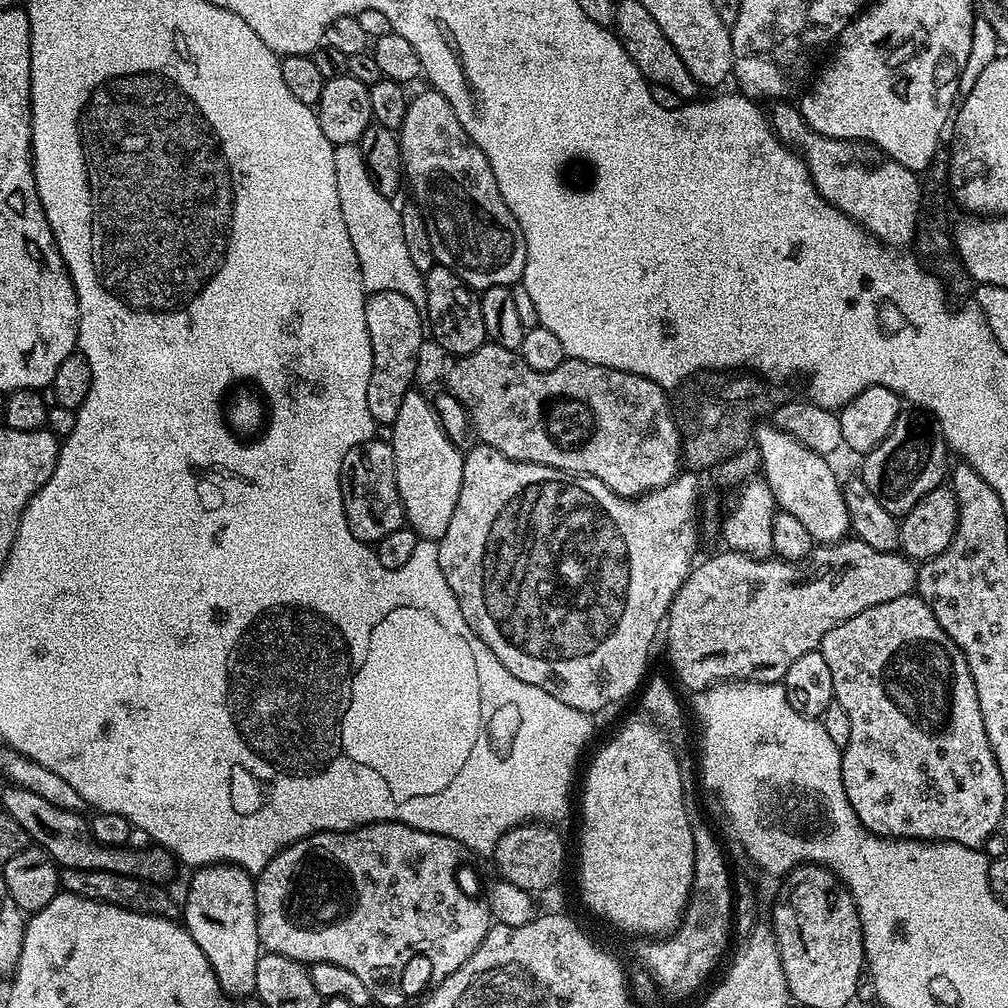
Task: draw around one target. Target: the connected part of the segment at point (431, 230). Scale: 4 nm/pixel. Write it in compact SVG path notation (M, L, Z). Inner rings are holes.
M427 91L409 99L406 118L398 130L398 135L400 156L404 159L404 180L416 195L416 207L424 213L426 230L434 246L437 265L454 270L454 274L458 274L458 278L462 278L473 290L503 284L511 286L523 281L526 266L524 235L498 190L498 182L494 182L494 170L490 170L486 154L482 154L470 134L462 130L462 122L458 122L458 114L454 114L450 102L446 102L440 92Z

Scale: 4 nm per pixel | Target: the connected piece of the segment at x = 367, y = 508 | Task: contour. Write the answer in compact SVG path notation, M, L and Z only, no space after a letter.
M373 438L354 446L342 458L340 489L346 522L354 538L375 542L394 534L394 530L405 527L404 503L398 494L394 450L387 439Z

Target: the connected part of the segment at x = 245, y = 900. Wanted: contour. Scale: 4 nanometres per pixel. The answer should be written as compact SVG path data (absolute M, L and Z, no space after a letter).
M207 864L191 875L188 897L182 900L182 923L198 942L198 950L206 954L221 992L229 998L251 997L256 991L254 970L262 955L253 877L234 864Z

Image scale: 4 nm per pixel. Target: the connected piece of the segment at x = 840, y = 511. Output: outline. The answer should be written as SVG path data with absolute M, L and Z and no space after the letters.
M768 422L755 425L755 444L760 451L760 464L764 467L762 478L774 494L777 509L794 514L794 518L798 518L798 522L810 530L817 545L834 544L845 539L850 529L844 491L841 481L836 481L835 470L827 464L829 461Z

